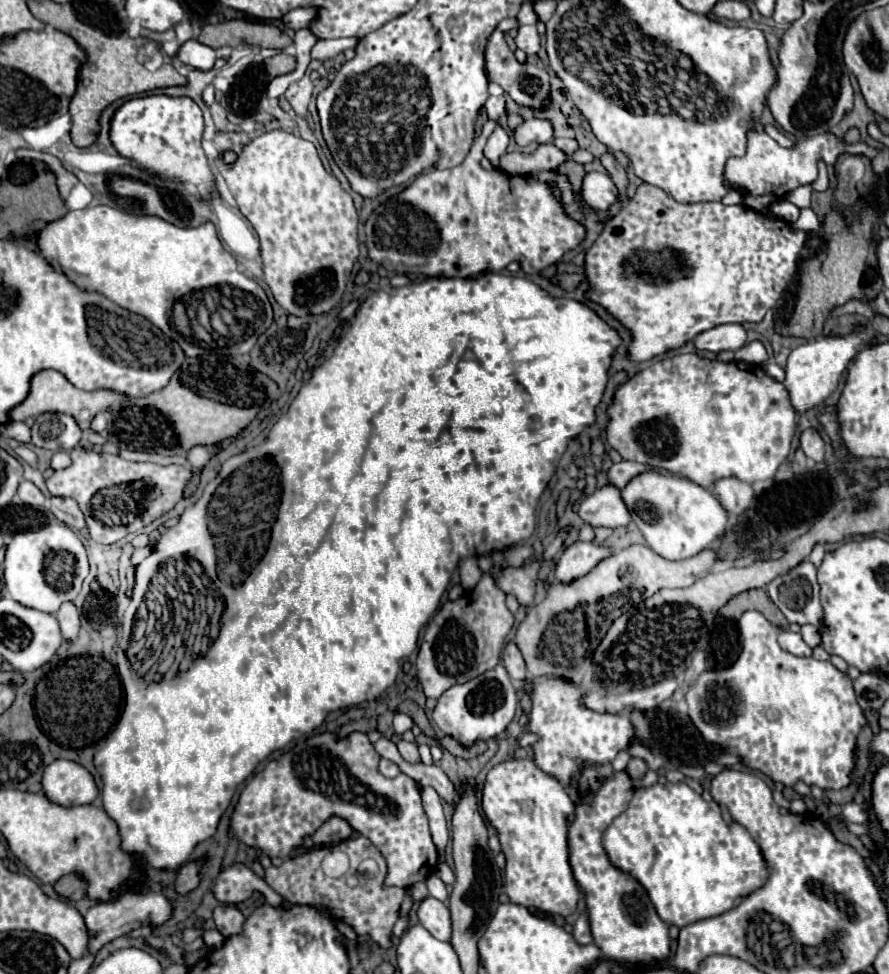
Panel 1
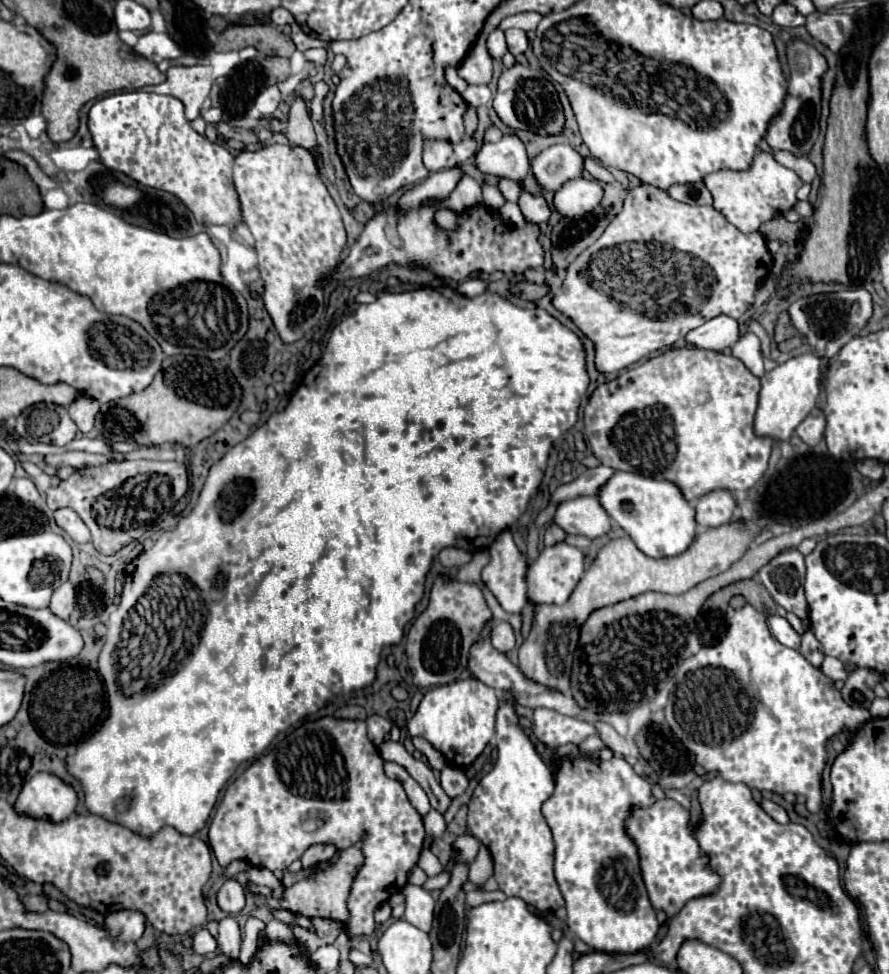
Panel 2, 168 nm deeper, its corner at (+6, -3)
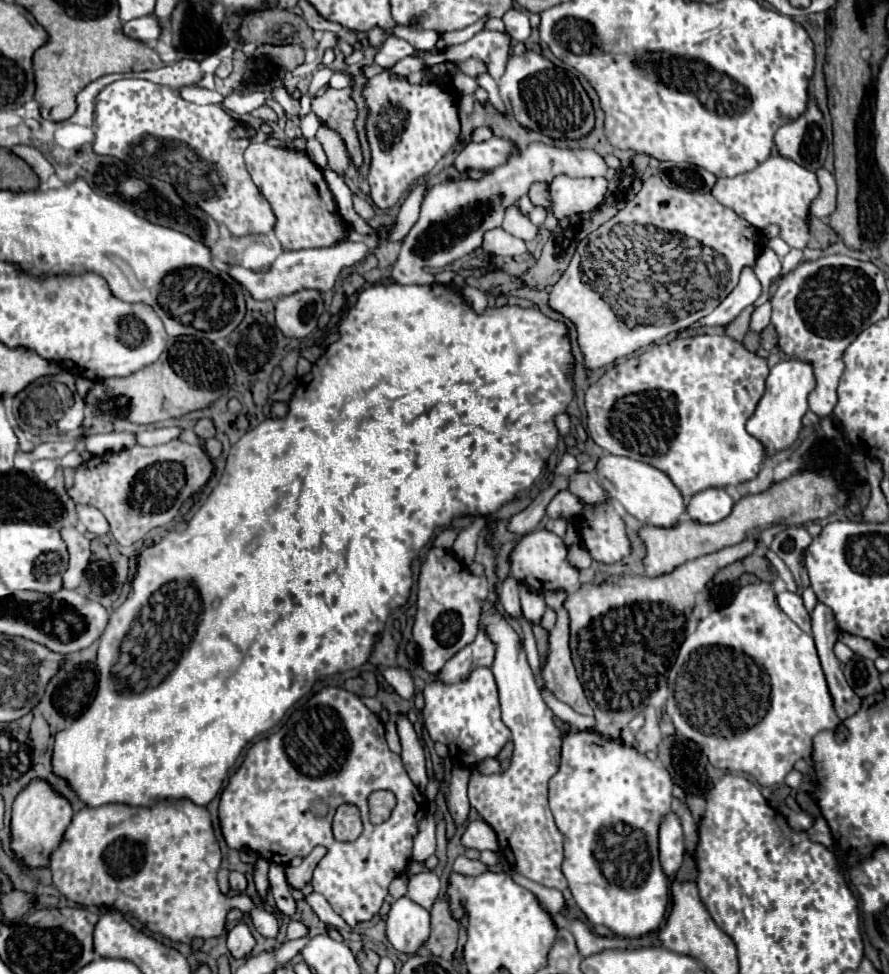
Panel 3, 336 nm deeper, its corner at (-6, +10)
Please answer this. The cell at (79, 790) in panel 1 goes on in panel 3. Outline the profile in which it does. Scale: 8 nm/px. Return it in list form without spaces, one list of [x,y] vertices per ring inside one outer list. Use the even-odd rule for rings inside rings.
[[[32,780],[14,800],[10,818],[10,848],[24,868],[46,868],[50,854],[58,848],[64,830],[72,820],[72,808],[66,798],[58,796],[52,786]]]

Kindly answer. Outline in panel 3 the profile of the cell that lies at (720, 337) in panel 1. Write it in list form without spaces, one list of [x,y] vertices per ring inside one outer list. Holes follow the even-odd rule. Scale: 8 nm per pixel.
[[[746,266],[746,270],[742,270],[740,274],[740,282],[738,286],[720,302],[720,306],[710,312],[708,316],[704,316],[700,320],[702,326],[726,326],[728,322],[732,322],[746,306],[754,304],[758,300],[758,296],[762,294],[762,286],[760,280],[754,274],[752,266]]]

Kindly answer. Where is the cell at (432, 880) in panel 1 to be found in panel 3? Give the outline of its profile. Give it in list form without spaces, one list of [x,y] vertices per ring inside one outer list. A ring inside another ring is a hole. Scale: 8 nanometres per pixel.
[[[426,814],[422,818],[422,822],[418,822],[418,834],[414,838],[414,846],[412,846],[412,858],[418,862],[424,862],[428,856],[434,854],[436,850],[436,838],[434,838],[434,830],[436,830],[436,822],[432,814]]]

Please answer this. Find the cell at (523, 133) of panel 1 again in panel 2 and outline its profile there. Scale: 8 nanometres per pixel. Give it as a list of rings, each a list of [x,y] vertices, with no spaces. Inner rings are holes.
[[[504,135],[498,143],[482,145],[476,153],[476,165],[484,175],[508,177],[522,185],[530,167],[526,143],[518,135]]]

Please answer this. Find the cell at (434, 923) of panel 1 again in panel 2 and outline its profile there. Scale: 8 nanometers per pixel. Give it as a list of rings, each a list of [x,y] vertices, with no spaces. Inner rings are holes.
[[[406,885],[402,889],[402,893],[406,897],[404,919],[408,923],[412,923],[414,927],[430,933],[432,919],[434,919],[434,899],[432,899],[432,895],[418,885]]]

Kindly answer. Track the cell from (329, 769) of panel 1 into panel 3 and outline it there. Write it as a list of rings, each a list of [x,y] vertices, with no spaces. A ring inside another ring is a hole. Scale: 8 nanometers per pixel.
[[[326,686],[310,696],[300,708],[296,708],[280,726],[280,730],[250,746],[244,762],[230,776],[228,786],[220,794],[218,816],[222,836],[230,848],[250,848],[260,858],[268,862],[272,860],[274,864],[288,864],[288,860],[294,856],[304,858],[316,844],[326,846],[326,856],[314,868],[314,892],[320,892],[328,900],[332,910],[346,920],[348,926],[356,926],[356,922],[370,920],[378,914],[388,894],[388,884],[392,882],[392,878],[400,876],[410,862],[412,840],[418,832],[420,820],[420,804],[416,802],[416,798],[422,796],[408,778],[400,756],[390,752],[380,718],[372,714],[352,692],[338,686]],[[374,790],[390,790],[396,796],[396,806],[390,818],[382,824],[372,824],[368,818],[368,794]],[[314,800],[322,800],[328,806],[328,812],[324,816],[316,816],[312,812]],[[344,802],[356,804],[362,812],[364,830],[354,842],[338,842],[332,836],[332,816]]]

